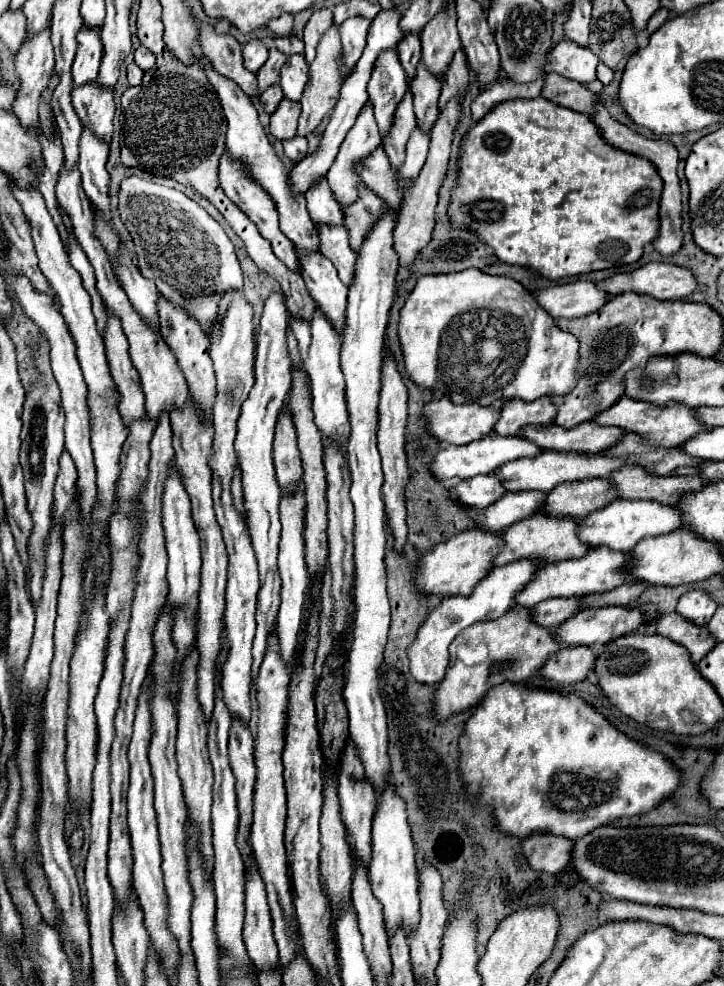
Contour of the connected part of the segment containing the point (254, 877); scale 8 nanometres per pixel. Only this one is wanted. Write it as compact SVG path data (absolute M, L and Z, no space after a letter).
M252 859L244 873L244 945L258 969L278 965L278 949L272 937L272 917L266 901L266 885L260 877L258 865Z

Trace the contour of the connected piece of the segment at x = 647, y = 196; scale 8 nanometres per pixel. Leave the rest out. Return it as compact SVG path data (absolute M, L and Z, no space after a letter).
M544 97L538 99L514 99L514 101L504 101L496 105L482 121L478 121L466 135L464 141L464 155L460 159L460 175L456 189L452 193L452 203L448 209L448 215L452 217L452 225L470 225L470 229L484 239L496 253L496 257L504 263L512 265L526 265L534 267L540 275L548 279L564 279L596 269L608 269L608 267L622 267L636 263L638 257L642 255L644 247L656 241L656 229L660 229L660 193L664 185L660 181L660 175L656 173L656 167L644 159L636 157L634 153L624 153L622 149L616 149L604 137L600 135L598 125L592 121L590 115L576 113L570 109L564 109Z

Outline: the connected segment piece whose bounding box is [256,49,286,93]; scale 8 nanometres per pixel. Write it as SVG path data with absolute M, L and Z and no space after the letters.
M270 49L270 57L268 61L262 65L262 69L256 73L258 77L258 93L262 93L262 89L268 89L270 85L278 83L280 79L280 69L286 63L286 55L280 53L278 49Z

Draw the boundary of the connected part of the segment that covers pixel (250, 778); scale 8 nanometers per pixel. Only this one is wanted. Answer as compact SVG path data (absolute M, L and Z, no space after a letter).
M232 719L228 757L230 757L234 777L236 777L236 795L238 795L238 811L240 811L238 847L244 855L244 861L248 861L248 853L250 853L248 835L250 835L250 823L252 823L252 793L256 785L252 745L254 745L254 739L250 735L250 729L244 725L244 721Z

